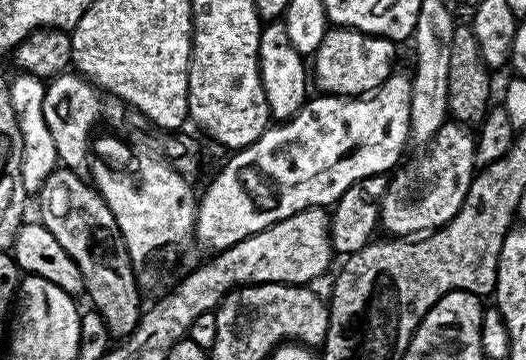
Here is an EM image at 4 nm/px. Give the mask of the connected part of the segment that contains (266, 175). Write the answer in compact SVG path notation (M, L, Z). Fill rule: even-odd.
M393 72L368 96L321 94L317 98L312 97L293 119L270 125L256 142L234 151L198 199L193 233L195 243L206 254L218 254L301 210L332 207L351 185L359 184L367 177L394 171L410 143L411 81L408 73Z

